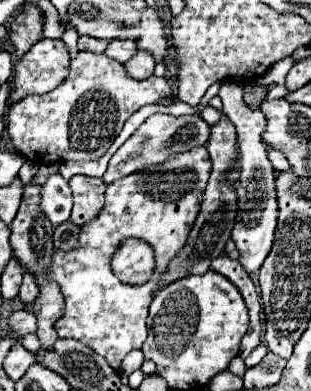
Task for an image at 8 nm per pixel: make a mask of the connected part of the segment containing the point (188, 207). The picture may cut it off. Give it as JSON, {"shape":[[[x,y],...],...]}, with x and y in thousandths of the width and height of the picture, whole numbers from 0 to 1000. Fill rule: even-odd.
{"shape":[[[627,376],[614,386],[556,391],[556,396],[543,396],[543,407],[531,417],[479,427],[479,432],[537,432],[537,437],[428,442],[428,448],[408,448],[408,453],[357,468],[338,494],[338,529],[331,529],[325,550],[299,570],[286,570],[286,581],[280,575],[260,581],[254,632],[241,632],[235,642],[177,642],[170,678],[164,678],[164,714],[190,724],[196,749],[209,760],[209,806],[177,826],[190,862],[196,867],[215,867],[215,862],[248,867],[248,872],[286,882],[299,898],[331,908],[363,944],[383,944],[395,913],[428,893],[453,893],[460,872],[473,867],[466,816],[473,816],[479,775],[511,734],[511,714],[531,698],[543,662],[556,662],[556,652],[595,627],[595,611],[633,560],[646,504],[653,504],[653,488],[659,488],[672,442],[678,442],[678,407],[672,407],[672,391],[659,376]],[[402,611],[447,611],[447,616],[460,611],[466,621],[479,621],[492,632],[498,693],[486,703],[486,719],[473,719],[460,729],[402,729],[363,703],[357,652]]]}

